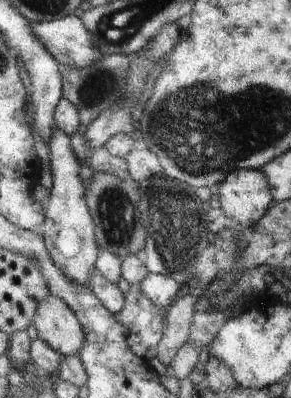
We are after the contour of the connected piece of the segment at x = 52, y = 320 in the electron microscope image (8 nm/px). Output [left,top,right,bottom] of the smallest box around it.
[35,294,87,356]

